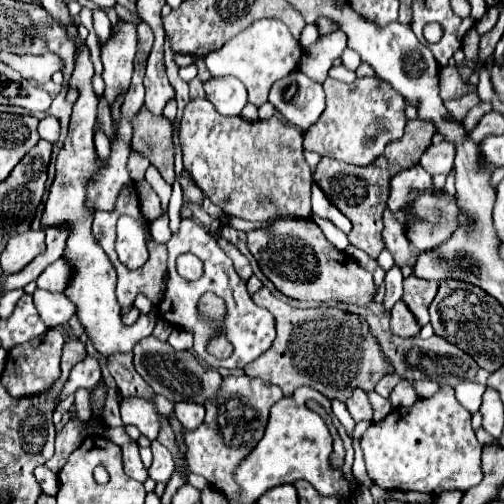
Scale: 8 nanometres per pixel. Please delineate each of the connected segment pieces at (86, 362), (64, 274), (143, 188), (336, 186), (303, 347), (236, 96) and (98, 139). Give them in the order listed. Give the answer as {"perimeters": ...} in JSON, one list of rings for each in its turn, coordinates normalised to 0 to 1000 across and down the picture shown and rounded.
{"perimeters":[[[[169,708],[161,720],[153,720],[141,732],[141,744],[129,756],[129,768],[121,772],[121,784],[113,788],[113,796],[125,796],[129,788],[149,780],[153,772],[181,772],[196,756],[200,756],[200,732],[196,732],[192,712],[188,708]]],[[[113,514],[77,546],[73,569],[109,577],[109,581],[125,581],[129,569],[137,565],[141,550],[145,550],[145,526],[133,514]]],[[[276,359],[272,379],[280,387],[280,419],[284,419],[284,427],[292,435],[315,431],[319,427],[319,403],[315,403],[312,383],[300,375],[300,367],[292,359]]],[[[835,236],[808,240],[804,268],[796,276],[772,284],[764,292],[760,308],[748,312],[736,327],[708,331],[708,327],[692,327],[692,323],[677,323],[677,319],[641,312],[621,343],[621,363],[633,367],[633,375],[649,387],[649,395],[700,442],[700,454],[692,462],[692,478],[704,490],[720,494],[740,514],[748,514],[752,502],[760,498],[756,427],[760,427],[760,415],[764,415],[764,403],[772,391],[772,359],[792,339],[815,335],[831,323],[839,300],[855,288],[859,264],[863,264],[863,252],[851,240],[835,240]]],[[[530,569],[510,577],[502,597],[538,617],[550,641],[550,669],[526,704],[486,728],[486,740],[554,764],[569,788],[581,784],[585,772],[613,764],[653,792],[685,796],[704,768],[736,776],[768,736],[780,740],[780,728],[768,732],[764,704],[716,625],[665,609],[589,613],[542,589]]],[[[419,153],[407,169],[411,196],[438,228],[474,228],[490,208],[486,169],[470,153]]],[[[200,252],[188,256],[188,292],[192,292],[192,304],[200,315],[216,312],[216,276]]]]}

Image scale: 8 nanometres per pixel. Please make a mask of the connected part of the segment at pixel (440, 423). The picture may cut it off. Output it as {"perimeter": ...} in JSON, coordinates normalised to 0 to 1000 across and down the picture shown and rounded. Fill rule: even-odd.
{"perimeter":[[[875,764],[875,772],[859,788],[831,790],[819,808],[788,808],[760,835],[740,839],[716,867],[716,887],[724,899],[732,946],[764,970],[835,974],[851,982],[871,982],[895,970],[927,974],[931,966],[946,962],[958,950],[954,883],[935,851],[935,819],[903,792],[903,772],[891,764]]]}

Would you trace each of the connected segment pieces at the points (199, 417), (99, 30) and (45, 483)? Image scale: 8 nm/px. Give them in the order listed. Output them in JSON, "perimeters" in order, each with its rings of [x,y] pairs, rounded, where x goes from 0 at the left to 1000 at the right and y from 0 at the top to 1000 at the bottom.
{"perimeters":[[[[351,800],[347,804],[347,823],[371,855],[383,855],[403,839],[407,808],[403,804],[383,804],[383,800]]],[[[200,16],[185,20],[185,58],[204,89],[216,73],[216,36]]],[[[77,923],[69,931],[69,950],[77,954],[77,962],[81,962],[81,970],[89,978],[97,978],[101,986],[109,986],[109,978],[117,974],[117,954],[113,954],[113,942],[105,935],[97,935],[89,923]]]]}

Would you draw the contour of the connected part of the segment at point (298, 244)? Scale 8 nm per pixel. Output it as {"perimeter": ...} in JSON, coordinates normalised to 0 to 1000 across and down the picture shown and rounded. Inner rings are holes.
{"perimeter":[[[554,435],[546,446],[522,458],[498,458],[490,462],[490,490],[498,506],[510,514],[522,546],[569,589],[589,597],[677,597],[688,605],[728,605],[740,597],[744,562],[732,538],[716,534],[708,522],[685,522],[692,510],[681,498],[669,498],[637,462],[625,438],[617,435]]]}

